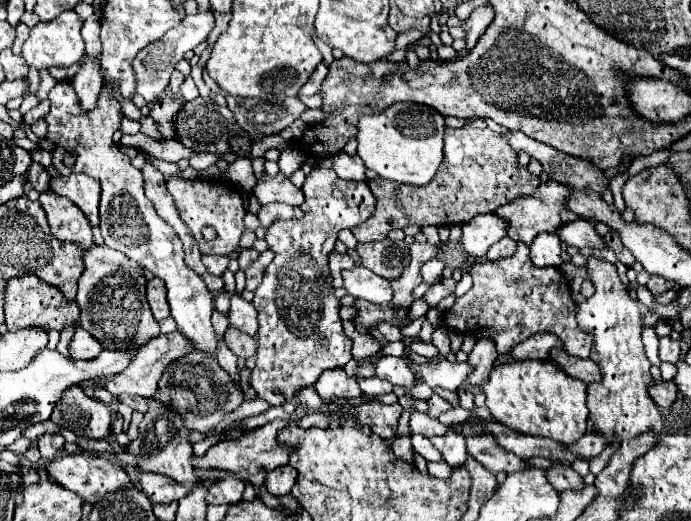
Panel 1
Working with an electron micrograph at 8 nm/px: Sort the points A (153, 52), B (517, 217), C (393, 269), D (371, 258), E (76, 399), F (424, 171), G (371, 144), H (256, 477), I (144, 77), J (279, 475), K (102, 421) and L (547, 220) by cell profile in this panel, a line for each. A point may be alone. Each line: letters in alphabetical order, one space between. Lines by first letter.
A I
B L
C D
E K
F G
H
J

